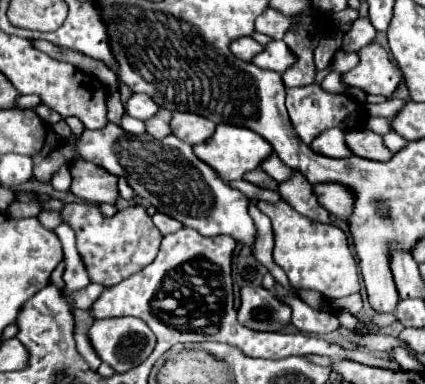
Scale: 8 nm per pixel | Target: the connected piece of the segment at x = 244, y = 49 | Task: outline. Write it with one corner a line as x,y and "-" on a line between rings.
245,36
245,38
237,38
231,42
231,52
239,58
239,60
245,60
249,62
253,58
253,54
259,54
263,50
261,44
257,44
253,38

